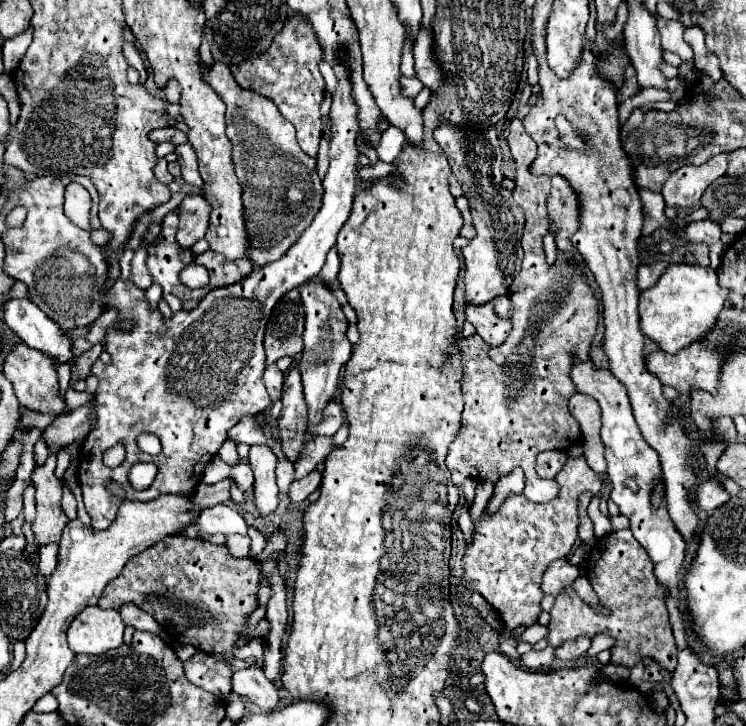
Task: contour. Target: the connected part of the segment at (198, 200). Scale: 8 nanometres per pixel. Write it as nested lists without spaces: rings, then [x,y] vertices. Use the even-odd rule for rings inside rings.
[[[199,195],[185,197],[179,205],[179,231],[177,231],[177,243],[185,249],[193,247],[199,239],[205,237],[205,231],[209,229],[209,201],[205,201]]]

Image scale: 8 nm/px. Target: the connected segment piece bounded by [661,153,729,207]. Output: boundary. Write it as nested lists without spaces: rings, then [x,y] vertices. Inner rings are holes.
[[[721,153],[699,167],[689,165],[673,171],[661,191],[665,203],[669,207],[697,207],[705,189],[727,173],[727,165],[729,153]]]

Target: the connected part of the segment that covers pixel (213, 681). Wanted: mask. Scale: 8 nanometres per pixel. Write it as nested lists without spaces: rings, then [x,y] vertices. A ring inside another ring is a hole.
[[[197,651],[189,661],[185,661],[185,675],[191,683],[203,687],[215,697],[221,695],[221,699],[227,699],[231,693],[233,673],[229,665],[215,655],[205,655],[203,651]]]

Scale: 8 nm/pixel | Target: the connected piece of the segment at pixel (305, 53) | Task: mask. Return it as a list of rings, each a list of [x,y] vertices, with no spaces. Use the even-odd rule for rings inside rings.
[[[291,13],[281,33],[275,35],[271,47],[259,57],[253,55],[253,59],[241,63],[241,67],[233,67],[231,73],[241,87],[261,91],[261,95],[269,97],[279,107],[281,115],[295,125],[299,135],[299,147],[309,157],[317,157],[323,129],[321,103],[325,97],[325,81],[319,71],[319,65],[323,61],[321,43],[311,27],[313,25],[307,21],[305,15]]]

